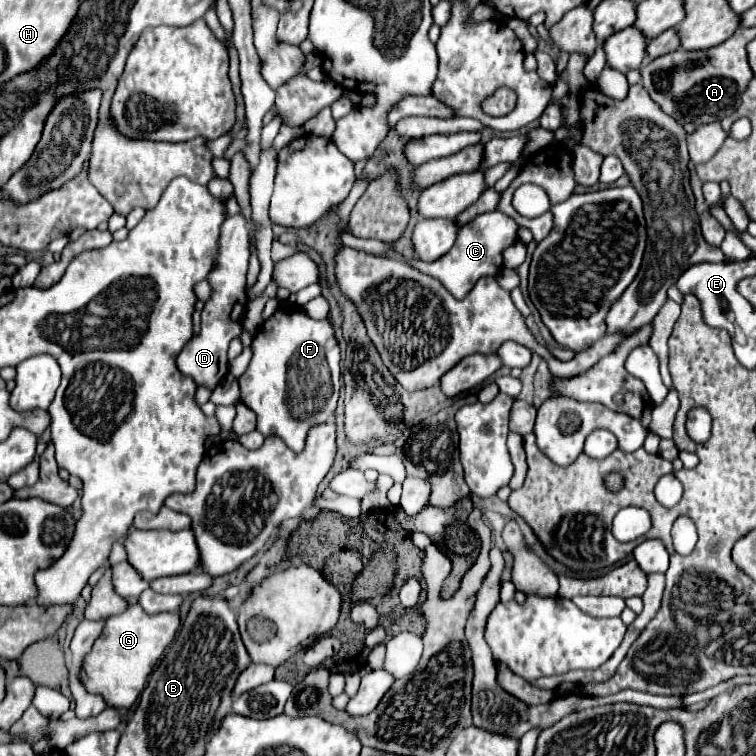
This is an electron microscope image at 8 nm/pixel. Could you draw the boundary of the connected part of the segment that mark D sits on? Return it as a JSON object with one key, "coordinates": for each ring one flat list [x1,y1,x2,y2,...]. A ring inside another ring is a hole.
{"coordinates":[[237,212,235,216,227,216,221,228,217,264,207,278,213,288,213,296,205,304,205,310,201,314,201,332,179,354,179,370,191,376,197,382,197,386,201,384,217,386,219,380,223,380,225,374,229,372,227,348,229,348,229,342,241,334,241,314,243,314,243,306,247,304,245,276,247,276,249,256,251,256,251,242,249,242,249,228,247,228,245,216,241,212]]}

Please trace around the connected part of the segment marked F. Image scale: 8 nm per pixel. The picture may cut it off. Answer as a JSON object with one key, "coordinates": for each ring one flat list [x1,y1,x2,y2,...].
{"coordinates":[[297,306,279,308,265,324,261,324,259,332,253,336,253,358,249,362,247,372,239,378,241,386,241,402,249,406,257,414,257,430,263,436,279,436,291,450,301,452,305,448,305,436,313,424,321,424,329,420,335,412,335,404,341,388,341,368,339,368,339,344,333,334,333,326,329,320,315,320,305,314,303,308]]}

